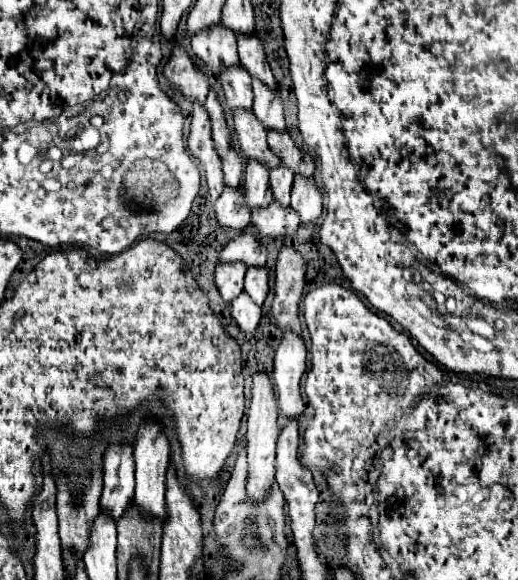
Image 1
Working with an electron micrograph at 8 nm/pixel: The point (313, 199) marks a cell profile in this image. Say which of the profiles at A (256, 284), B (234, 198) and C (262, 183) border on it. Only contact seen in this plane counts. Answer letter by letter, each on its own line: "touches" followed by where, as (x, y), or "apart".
A: apart
B: apart
C: apart

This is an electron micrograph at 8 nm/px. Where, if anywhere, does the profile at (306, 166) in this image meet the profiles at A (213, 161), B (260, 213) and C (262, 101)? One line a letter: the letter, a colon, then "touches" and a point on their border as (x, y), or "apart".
A: apart
B: apart
C: touches (276, 128)

